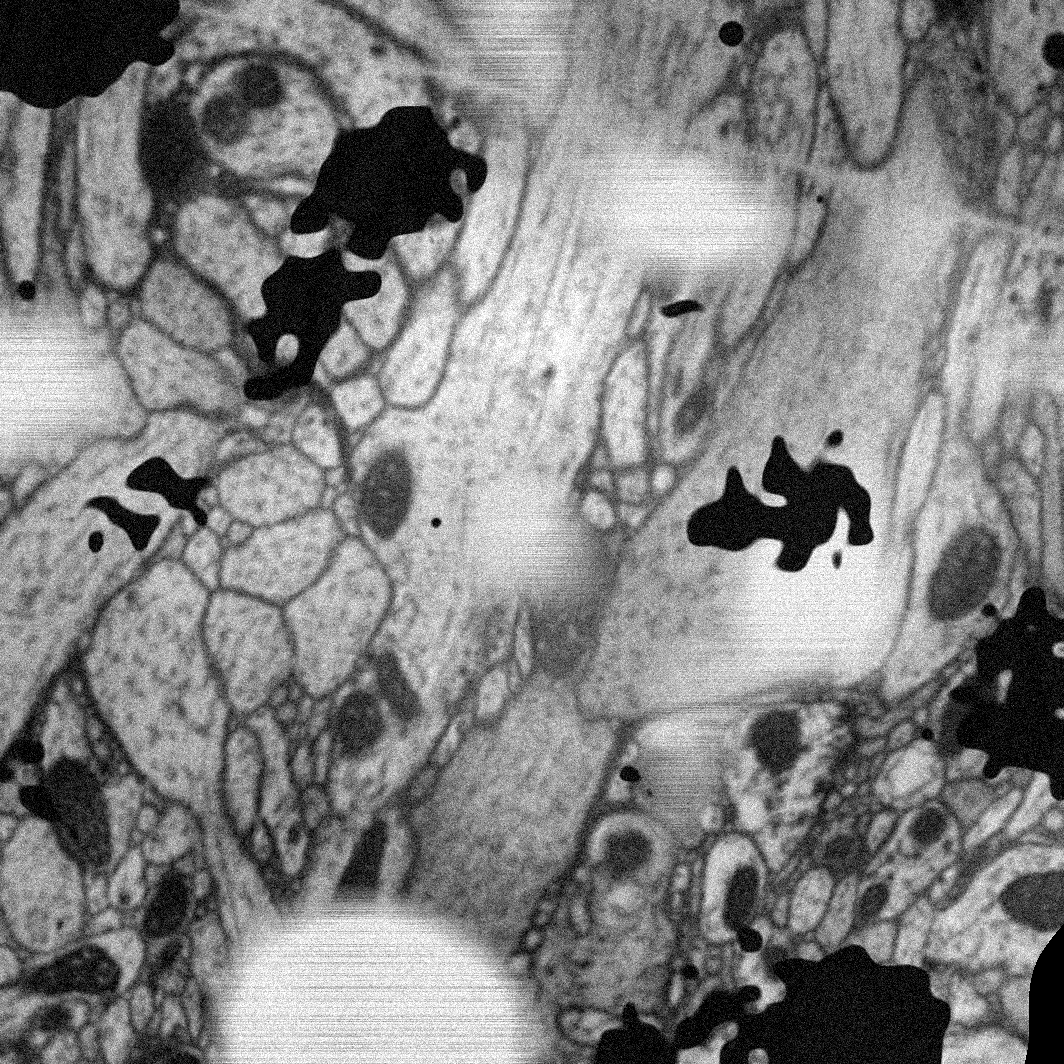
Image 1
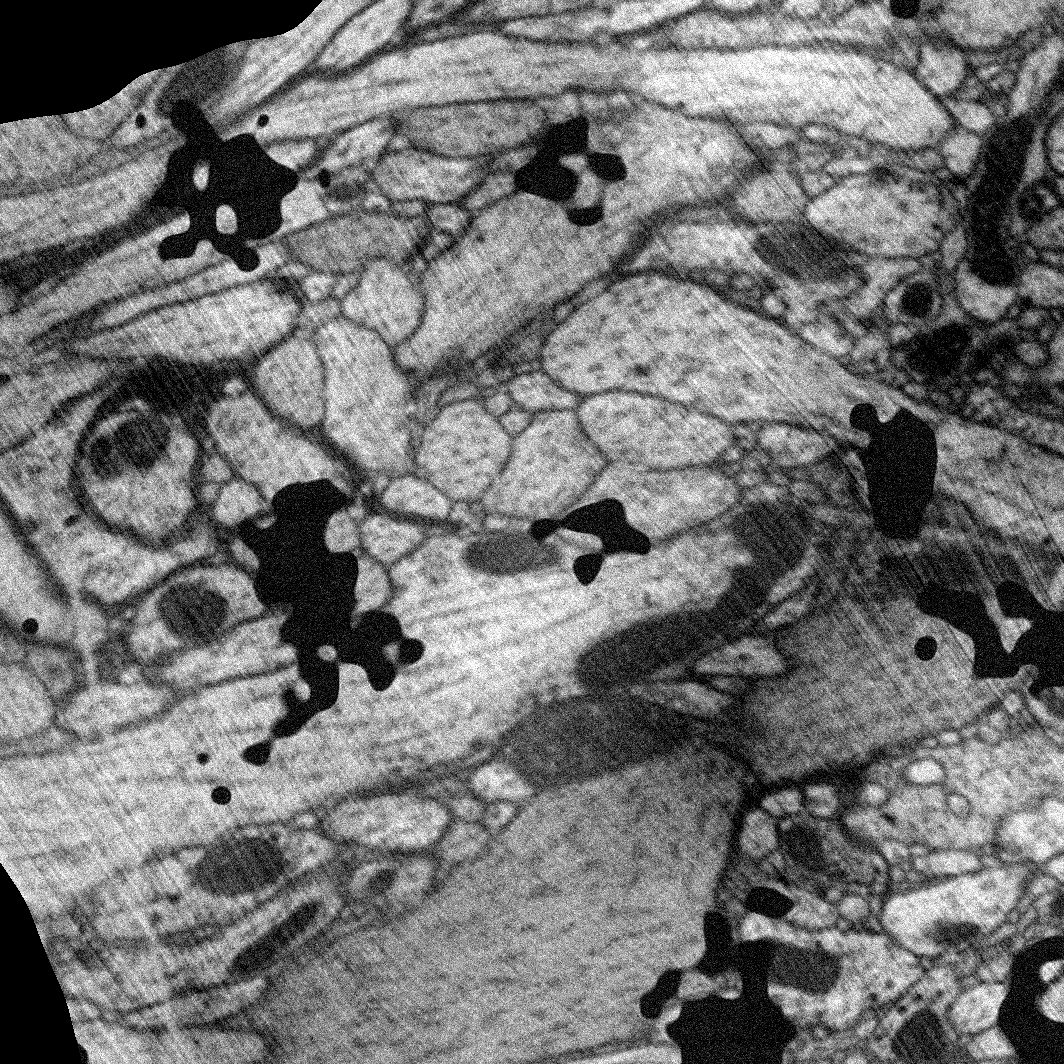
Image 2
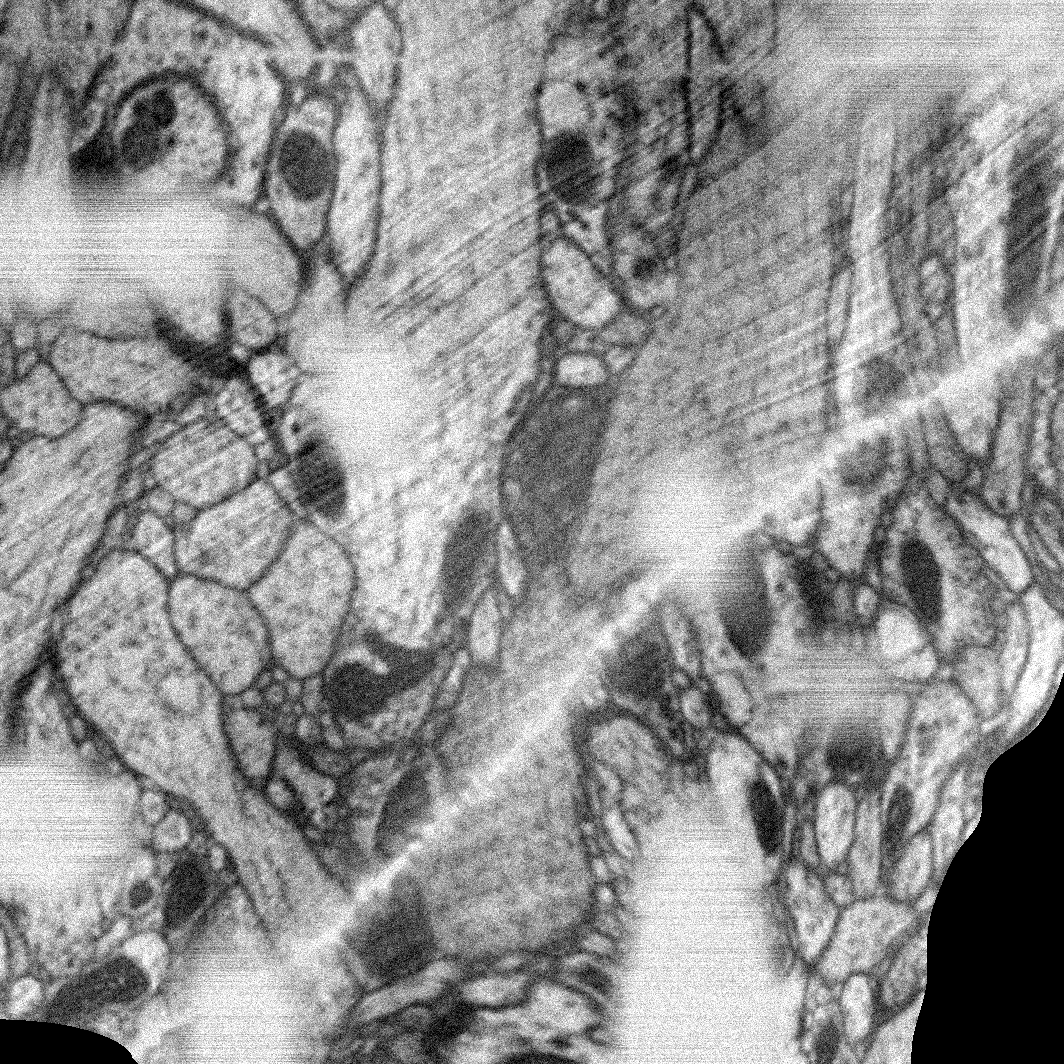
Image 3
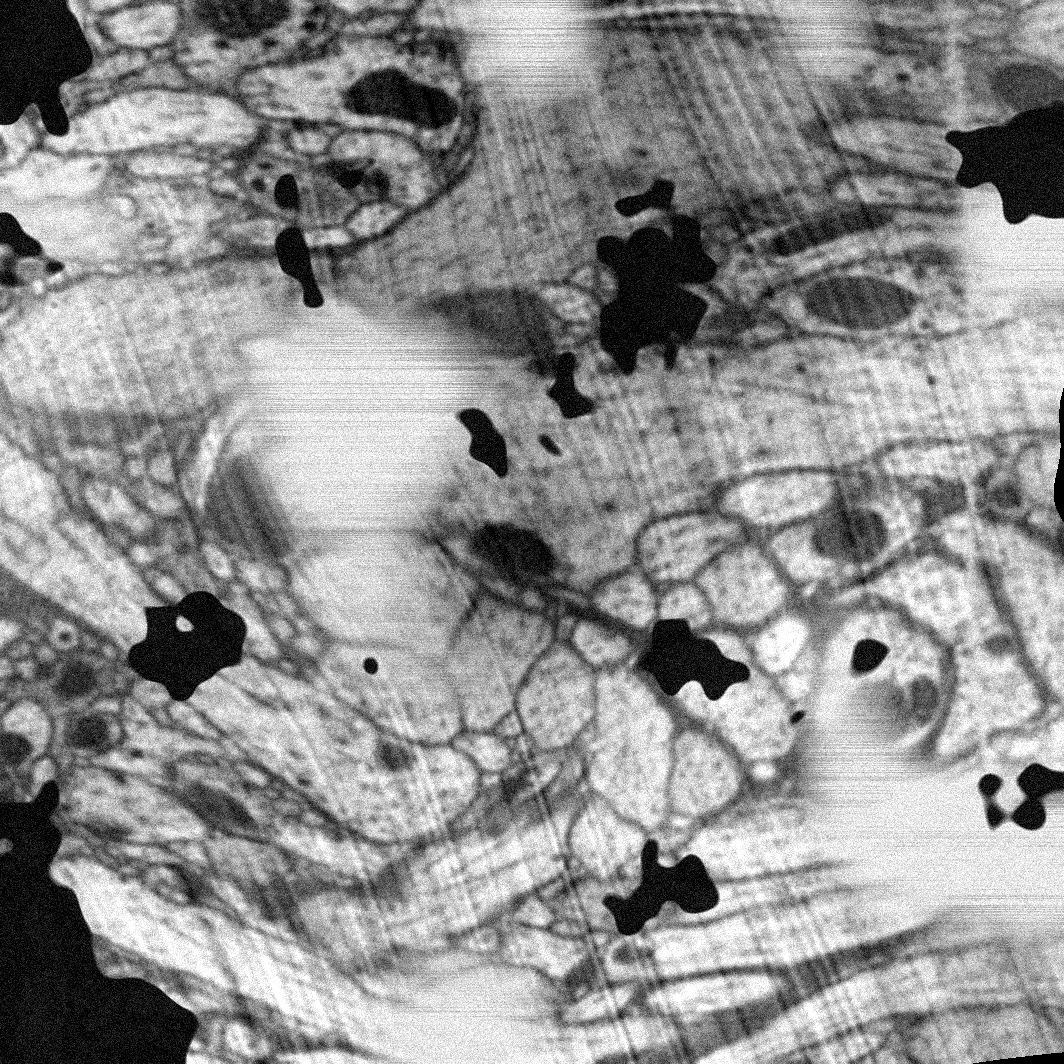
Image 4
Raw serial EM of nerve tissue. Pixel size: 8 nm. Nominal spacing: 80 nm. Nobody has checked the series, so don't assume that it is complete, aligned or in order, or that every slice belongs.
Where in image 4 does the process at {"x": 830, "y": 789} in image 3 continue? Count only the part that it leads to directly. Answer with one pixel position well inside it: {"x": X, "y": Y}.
{"x": 144, "y": 26}

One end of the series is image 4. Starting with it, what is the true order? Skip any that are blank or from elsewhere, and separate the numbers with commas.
4, 2, 3, 1

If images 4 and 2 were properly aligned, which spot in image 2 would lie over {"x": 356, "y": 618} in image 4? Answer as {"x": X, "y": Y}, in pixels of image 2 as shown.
{"x": 690, "y": 485}

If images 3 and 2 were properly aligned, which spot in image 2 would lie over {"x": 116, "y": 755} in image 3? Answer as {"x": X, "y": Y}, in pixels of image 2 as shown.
{"x": 760, "y": 311}

